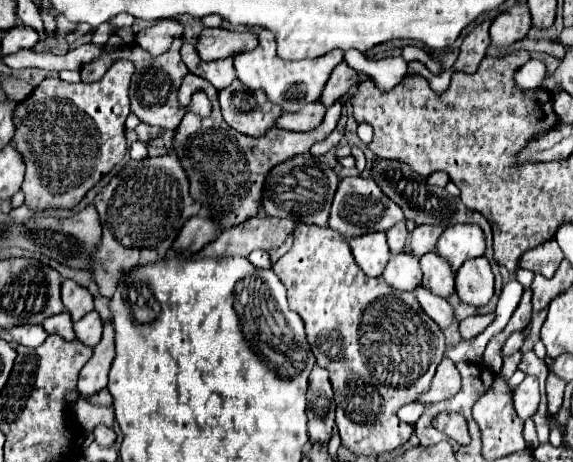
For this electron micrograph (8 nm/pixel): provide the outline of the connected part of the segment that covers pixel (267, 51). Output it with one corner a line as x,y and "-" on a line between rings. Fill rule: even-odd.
262,30
258,34
258,42
260,44
254,50
234,56
236,76
250,88
262,88
270,102
282,106
286,112
298,112
302,106
318,100
330,78
330,72
344,60
342,50
332,50
316,60
282,60
276,54
276,40
270,30

